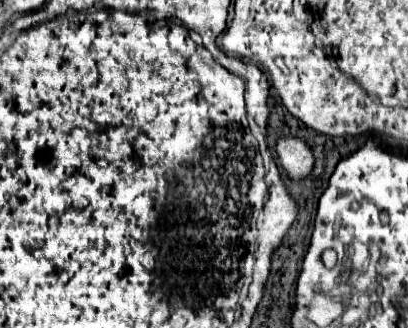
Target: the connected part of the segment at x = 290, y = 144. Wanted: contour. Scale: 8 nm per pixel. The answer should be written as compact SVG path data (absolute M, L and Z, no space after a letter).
M291 137L279 139L277 153L279 153L279 161L281 161L283 169L295 181L307 177L309 171L313 169L315 157L313 157L311 149L303 141L299 141L299 139L291 139Z

